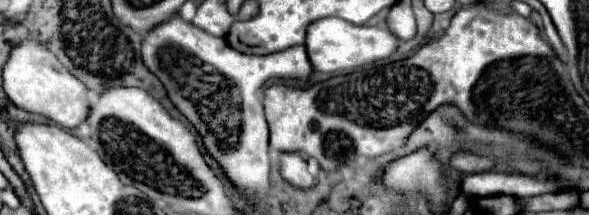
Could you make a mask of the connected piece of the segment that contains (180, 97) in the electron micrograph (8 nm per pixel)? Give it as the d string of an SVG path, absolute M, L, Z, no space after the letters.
M174 16L144 36L142 58L164 82L174 106L202 134L206 150L222 164L232 184L242 188L244 196L266 192L270 174L268 124L260 106L258 88L270 78L308 80L314 68L306 48L292 46L268 56L250 56L230 48L224 38L216 38L184 22L180 16Z

